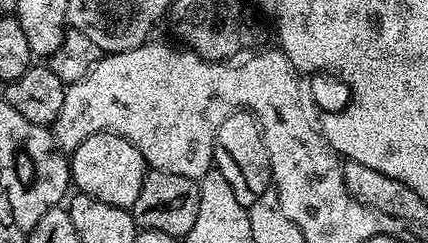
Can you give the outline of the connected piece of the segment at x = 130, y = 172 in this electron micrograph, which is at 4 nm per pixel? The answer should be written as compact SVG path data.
M116 134L89 136L89 140L85 140L75 150L70 151L69 165L71 181L78 193L88 194L97 200L105 200L105 204L128 208L137 200L137 192L141 192L143 176L149 170L139 149L129 144L129 140Z

